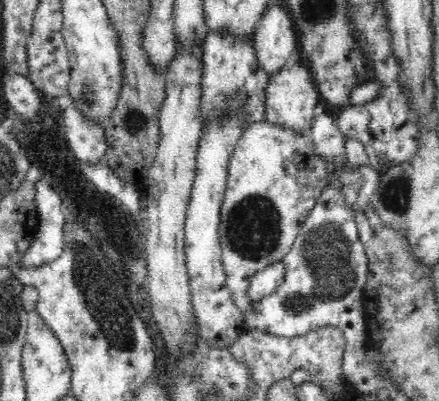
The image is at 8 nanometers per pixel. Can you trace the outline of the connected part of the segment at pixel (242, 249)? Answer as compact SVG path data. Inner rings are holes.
M267 120L253 122L243 133L238 140L236 148L232 153L232 156L229 160L228 166L228 178L226 182L226 190L224 190L224 200L222 202L221 208L221 220L219 224L219 238L221 243L221 251L222 251L222 260L225 268L225 273L227 276L227 285L228 289L231 290L232 300L235 302L235 305L238 307L238 310L244 315L246 312L252 308L252 303L250 302L250 297L248 297L248 288L250 288L250 280L251 278L266 266L270 266L273 262L282 261L284 256L288 254L290 247L296 241L298 237L298 233L302 228L302 224L304 224L304 220L306 220L306 216L312 208L314 208L314 204L316 204L318 200L318 196L322 194L322 190L328 186L328 182L330 182L330 174L334 174L334 165L330 165L330 163L326 162L326 159L322 159L318 153L316 152L316 145L314 145L314 139L312 139L312 135L310 132L308 134L304 134L304 136L295 136L294 131L292 129L282 129L282 127L278 125L272 125L272 123L268 123Z

